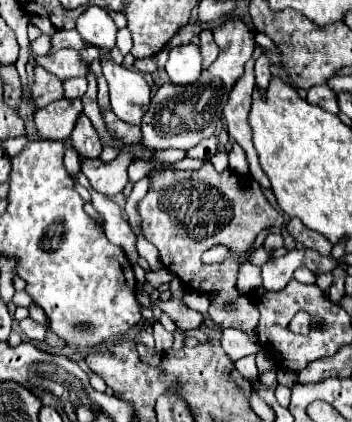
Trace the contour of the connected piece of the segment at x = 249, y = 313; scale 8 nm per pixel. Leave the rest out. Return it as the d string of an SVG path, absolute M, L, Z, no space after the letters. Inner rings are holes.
M204 162L198 170L186 172L158 168L152 176L148 194L138 202L138 214L142 218L142 236L160 250L160 262L164 262L164 268L174 272L188 288L196 292L218 292L214 307L208 309L214 324L222 329L237 328L254 334L260 317L257 301L250 293L240 294L234 288L240 264L234 258L228 258L224 264L208 266L200 256L214 244L224 244L236 252L244 252L264 228L276 224L280 228L284 224L282 214L270 206L260 186L256 182L242 182L232 170L218 174L210 162ZM224 304L230 304L234 309L228 313Z

